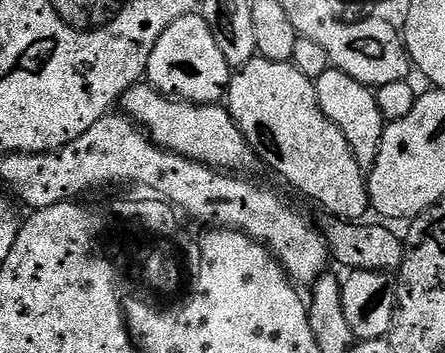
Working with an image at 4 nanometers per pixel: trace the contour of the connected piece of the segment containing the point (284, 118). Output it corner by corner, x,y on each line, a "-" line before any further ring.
262,58
251,60
232,75
231,85
227,87
225,107
247,139
251,151
281,179
288,180
297,191
316,200
336,220
359,222
366,217
363,215
369,212
371,199
367,193
365,169
357,162
357,158
353,158
353,150
349,150
349,142
345,142
345,134
341,134
341,130
337,130
337,126
325,118
317,102
314,80
305,78
305,74
301,74
294,64

